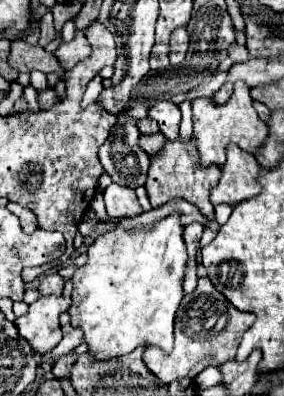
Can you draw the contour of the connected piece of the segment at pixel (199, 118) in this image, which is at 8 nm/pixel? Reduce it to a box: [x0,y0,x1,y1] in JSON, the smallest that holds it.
[193,81,267,165]

